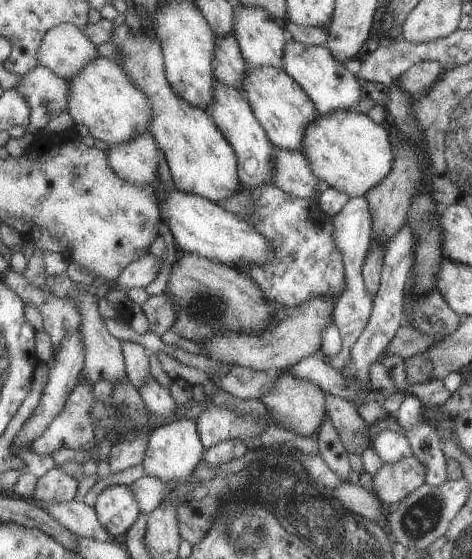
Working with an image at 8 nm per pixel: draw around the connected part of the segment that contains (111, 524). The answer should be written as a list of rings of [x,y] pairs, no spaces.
[[[127,484],[106,488],[98,496],[94,508],[98,511],[101,523],[114,537],[127,535],[141,515],[139,494],[135,494],[132,486]]]

